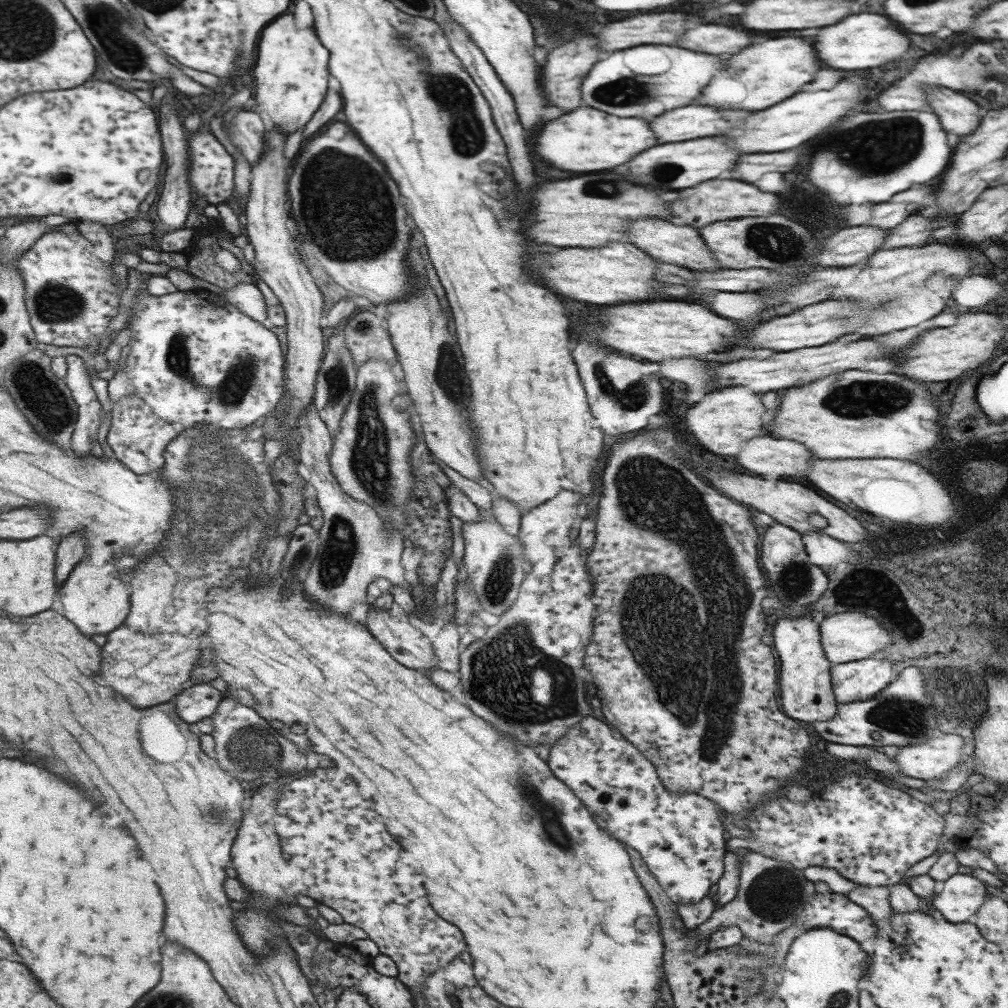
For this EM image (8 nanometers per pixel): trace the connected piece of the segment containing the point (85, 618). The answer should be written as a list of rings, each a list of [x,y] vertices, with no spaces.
[[[82,562],[74,574],[69,576],[70,580],[62,586],[62,602],[66,608],[66,616],[70,616],[70,620],[74,620],[78,624],[78,628],[82,628],[82,632],[86,632],[88,636],[94,634],[110,634],[116,628],[120,628],[132,608],[132,600],[130,600],[130,590],[128,584],[120,578],[116,578],[116,574],[112,572],[110,576],[104,576],[104,572],[92,562]]]

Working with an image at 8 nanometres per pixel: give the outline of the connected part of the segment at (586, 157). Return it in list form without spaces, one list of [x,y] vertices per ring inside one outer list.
[[[580,106],[546,122],[546,128],[542,128],[542,136],[534,136],[532,142],[532,150],[540,160],[546,160],[546,164],[554,164],[554,168],[568,172],[594,172],[614,168],[618,164],[624,164],[638,152],[656,146],[654,134],[644,120],[610,116],[588,106]]]

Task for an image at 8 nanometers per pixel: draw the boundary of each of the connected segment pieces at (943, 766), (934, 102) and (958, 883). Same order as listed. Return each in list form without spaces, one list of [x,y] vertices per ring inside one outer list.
[[[944,733],[913,746],[899,747],[894,760],[902,772],[925,781],[958,767],[962,762],[963,745],[960,735]]]
[[[930,87],[927,91],[932,112],[937,113],[942,124],[950,128],[950,132],[958,136],[966,136],[978,126],[984,110],[978,108],[978,104],[974,104],[970,98],[950,88]]]
[[[957,872],[941,882],[932,904],[948,922],[966,922],[981,912],[990,895],[988,890],[976,877]]]

